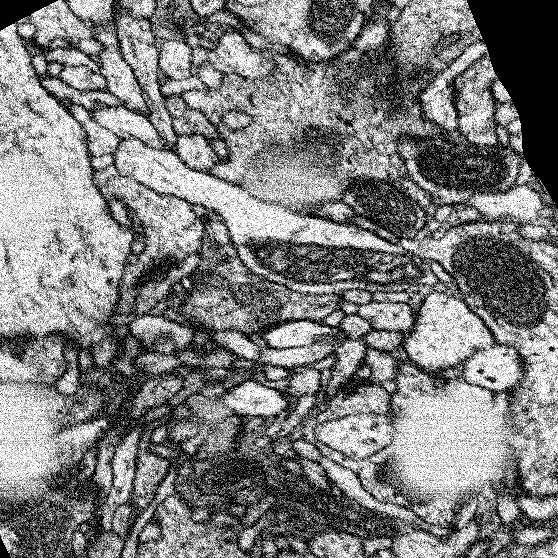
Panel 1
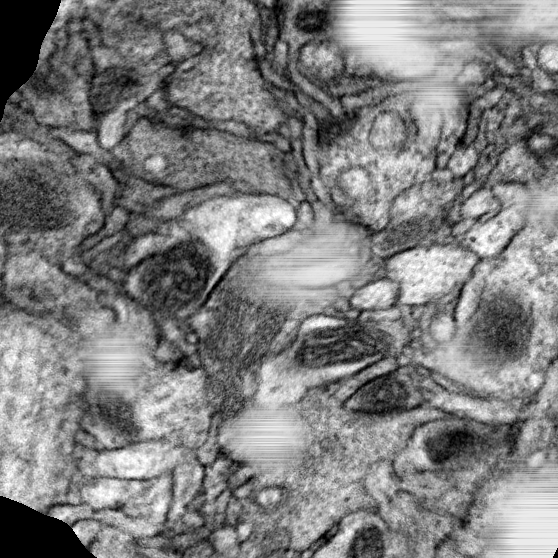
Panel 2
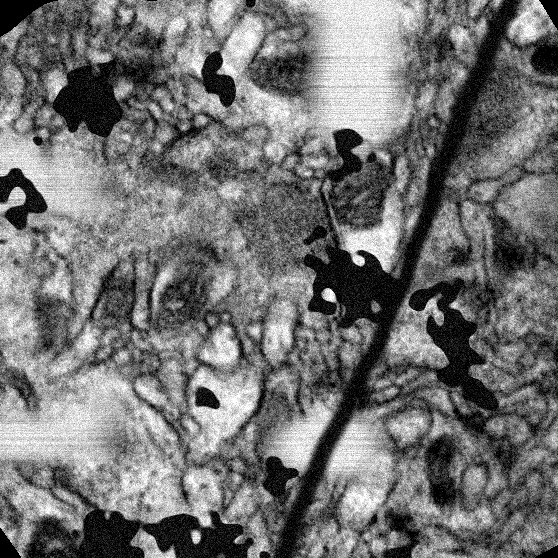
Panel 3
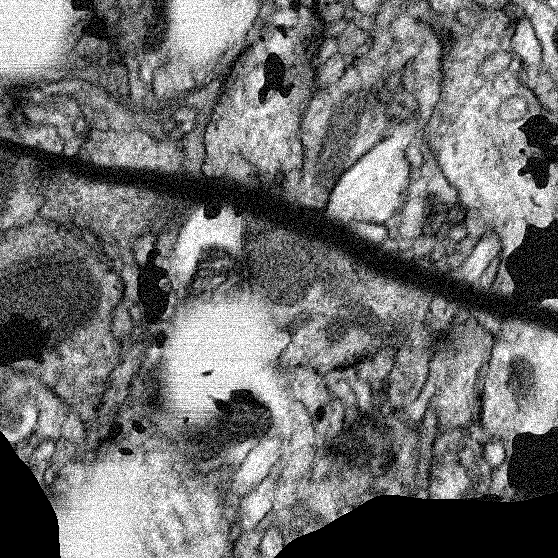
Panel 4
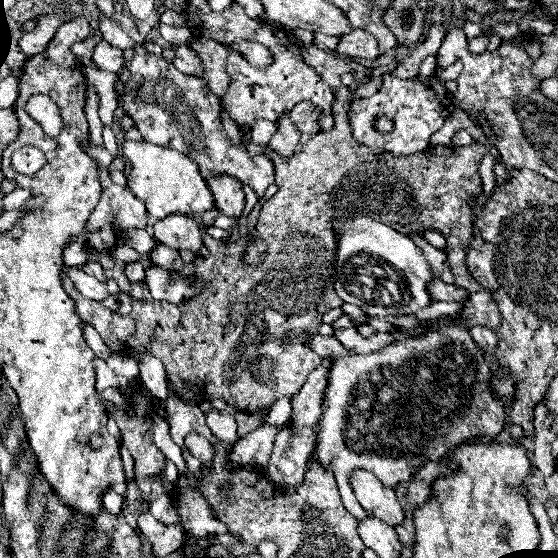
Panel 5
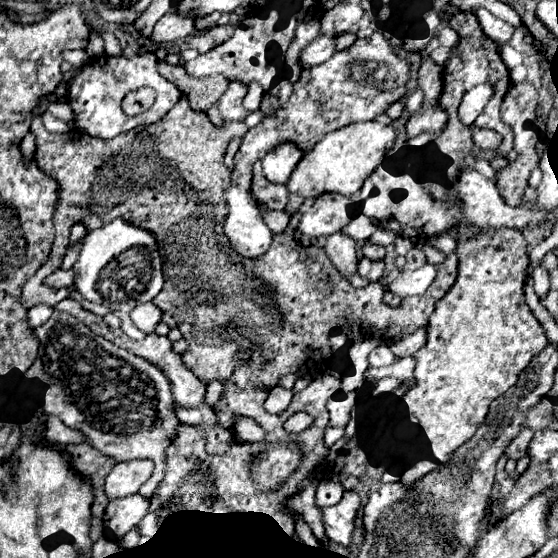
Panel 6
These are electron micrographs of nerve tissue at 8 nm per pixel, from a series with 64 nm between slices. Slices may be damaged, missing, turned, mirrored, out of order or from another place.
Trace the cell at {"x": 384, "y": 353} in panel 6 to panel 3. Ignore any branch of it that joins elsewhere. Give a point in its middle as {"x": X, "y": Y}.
{"x": 62, "y": 233}

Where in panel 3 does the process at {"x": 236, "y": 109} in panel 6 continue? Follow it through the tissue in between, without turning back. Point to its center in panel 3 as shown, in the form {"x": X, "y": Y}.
{"x": 349, "y": 354}

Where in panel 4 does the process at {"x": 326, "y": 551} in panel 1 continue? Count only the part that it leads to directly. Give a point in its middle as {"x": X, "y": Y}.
{"x": 179, "y": 76}

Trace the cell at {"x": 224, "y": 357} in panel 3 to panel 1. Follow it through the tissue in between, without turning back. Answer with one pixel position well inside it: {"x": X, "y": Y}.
{"x": 393, "y": 316}

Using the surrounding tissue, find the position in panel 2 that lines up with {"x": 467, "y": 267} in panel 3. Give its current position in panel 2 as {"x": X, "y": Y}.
{"x": 159, "y": 109}

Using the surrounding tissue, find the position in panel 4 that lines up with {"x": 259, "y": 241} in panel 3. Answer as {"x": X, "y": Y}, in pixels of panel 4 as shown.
{"x": 317, "y": 253}

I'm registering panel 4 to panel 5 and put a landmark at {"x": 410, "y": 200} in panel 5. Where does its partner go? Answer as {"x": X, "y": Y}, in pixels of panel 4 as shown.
{"x": 156, "y": 205}

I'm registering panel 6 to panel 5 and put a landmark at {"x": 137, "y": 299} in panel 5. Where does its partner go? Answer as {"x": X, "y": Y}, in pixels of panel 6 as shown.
{"x": 374, "y": 287}

